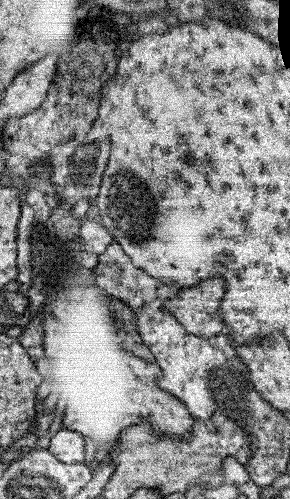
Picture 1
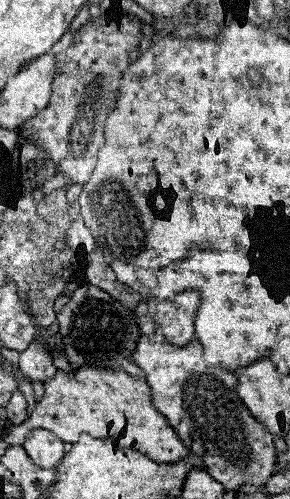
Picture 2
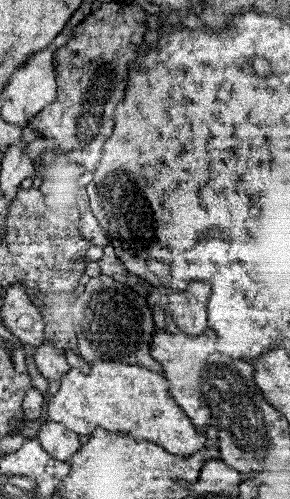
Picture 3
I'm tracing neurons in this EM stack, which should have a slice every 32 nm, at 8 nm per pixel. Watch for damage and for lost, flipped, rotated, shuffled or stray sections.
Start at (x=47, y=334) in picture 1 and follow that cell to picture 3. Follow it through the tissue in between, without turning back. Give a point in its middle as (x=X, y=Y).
(x=52, y=364)

